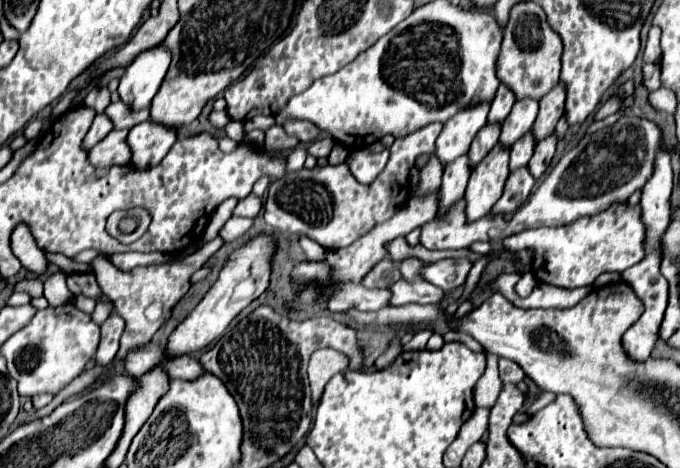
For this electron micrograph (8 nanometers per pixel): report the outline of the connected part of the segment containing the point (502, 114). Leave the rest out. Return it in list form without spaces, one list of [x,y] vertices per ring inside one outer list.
[[[501,86],[501,90],[497,90],[497,98],[491,102],[491,112],[489,112],[489,124],[499,124],[503,122],[511,108],[515,104],[515,98],[513,98],[513,92],[509,92],[509,88]]]

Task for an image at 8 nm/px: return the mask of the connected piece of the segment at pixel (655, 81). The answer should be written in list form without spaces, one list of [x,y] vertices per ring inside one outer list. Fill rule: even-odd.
[[[643,64],[643,86],[653,92],[661,86],[659,82],[659,66],[657,64]]]

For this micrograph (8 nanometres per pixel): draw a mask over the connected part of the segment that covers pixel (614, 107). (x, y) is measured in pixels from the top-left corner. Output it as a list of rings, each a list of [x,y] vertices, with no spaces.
[[[611,96],[595,114],[595,120],[601,120],[601,118],[607,118],[609,114],[615,114],[617,110],[621,108],[621,98],[619,96]]]

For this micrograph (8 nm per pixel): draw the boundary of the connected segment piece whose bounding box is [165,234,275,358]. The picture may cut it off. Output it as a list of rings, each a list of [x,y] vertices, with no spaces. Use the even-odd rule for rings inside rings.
[[[261,234],[247,242],[243,248],[233,252],[223,266],[217,282],[213,288],[205,294],[205,298],[197,304],[197,308],[171,332],[165,354],[169,358],[177,358],[183,354],[191,354],[195,350],[201,350],[209,346],[215,338],[219,338],[229,322],[257,296],[261,296],[269,286],[269,274],[271,274],[271,256],[273,256],[273,234]]]

